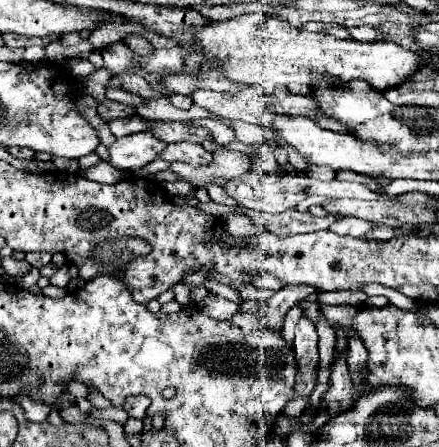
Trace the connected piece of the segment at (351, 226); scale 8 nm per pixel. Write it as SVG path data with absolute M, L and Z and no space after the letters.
M341 217L341 219L337 219L331 227L329 227L329 231L341 231L339 235L351 235L351 237L363 237L365 233L369 233L371 231L371 227L373 227L373 223L371 221L365 221L365 219L359 219L359 217Z

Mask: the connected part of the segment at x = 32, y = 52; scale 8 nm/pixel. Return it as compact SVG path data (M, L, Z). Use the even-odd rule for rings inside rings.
M31 46L25 49L24 61L30 63L40 63L45 59L45 47L44 46Z

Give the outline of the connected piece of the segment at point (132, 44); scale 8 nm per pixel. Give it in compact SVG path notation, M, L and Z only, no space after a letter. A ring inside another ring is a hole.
M138 34L126 35L124 42L135 54L139 55L147 55L153 48L153 46L143 36Z

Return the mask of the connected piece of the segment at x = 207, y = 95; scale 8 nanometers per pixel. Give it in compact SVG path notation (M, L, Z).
M259 85L255 87L245 87L241 91L227 91L227 93L217 93L217 91L205 91L205 89L197 89L191 93L193 103L215 113L221 117L231 117L231 119L241 119L247 123L255 123L255 125L263 125L267 127L267 123L271 123L271 115L307 115L311 119L315 119L323 129L333 129L333 131L341 131L345 133L347 129L341 127L341 123L335 123L333 119L327 119L327 115L323 115L317 107L315 101L311 97L305 95L295 95L291 91L283 91L283 93L265 93L265 89L261 89Z

